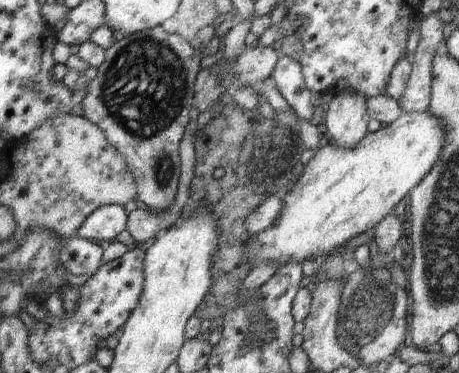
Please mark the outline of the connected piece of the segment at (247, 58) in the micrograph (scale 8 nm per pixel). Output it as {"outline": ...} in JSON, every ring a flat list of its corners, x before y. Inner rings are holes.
{"outline":[[260,46,252,49,245,47,245,51,228,67,233,74,238,75,241,82,255,85,256,82,271,78,272,71,279,59,278,51,271,46]]}

